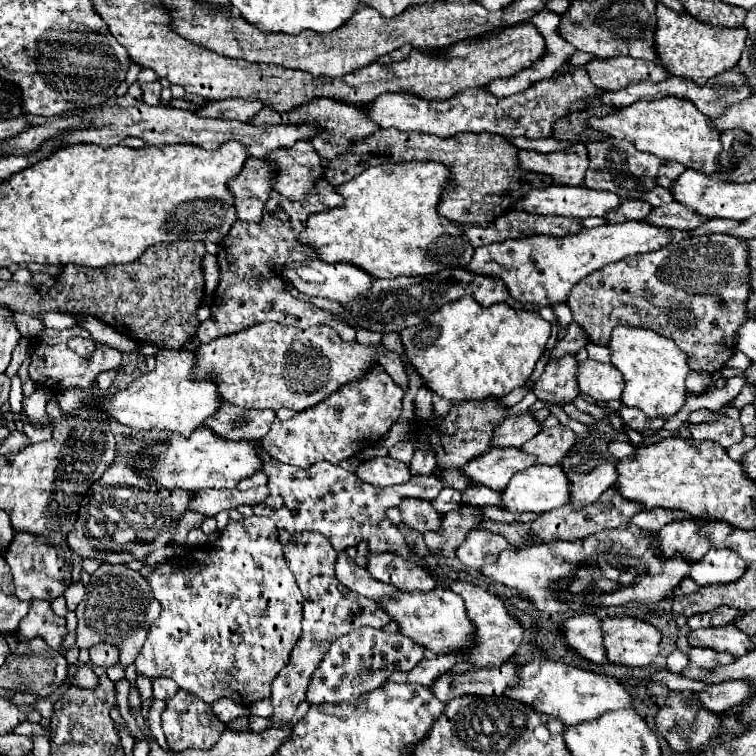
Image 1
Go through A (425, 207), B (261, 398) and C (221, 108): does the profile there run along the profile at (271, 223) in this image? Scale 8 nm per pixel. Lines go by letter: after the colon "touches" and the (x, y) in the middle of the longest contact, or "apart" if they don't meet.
A: touches (318, 212)
B: touches (287, 325)
C: apart

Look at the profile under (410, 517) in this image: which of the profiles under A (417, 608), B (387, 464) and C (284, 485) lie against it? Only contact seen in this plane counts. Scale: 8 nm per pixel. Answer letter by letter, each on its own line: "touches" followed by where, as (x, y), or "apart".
A: apart
B: apart
C: touches (415, 499)

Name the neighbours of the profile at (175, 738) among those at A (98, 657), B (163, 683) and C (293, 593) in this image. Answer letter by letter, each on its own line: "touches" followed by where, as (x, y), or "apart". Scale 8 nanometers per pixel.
A: apart
B: touches (172, 695)
C: touches (195, 695)

